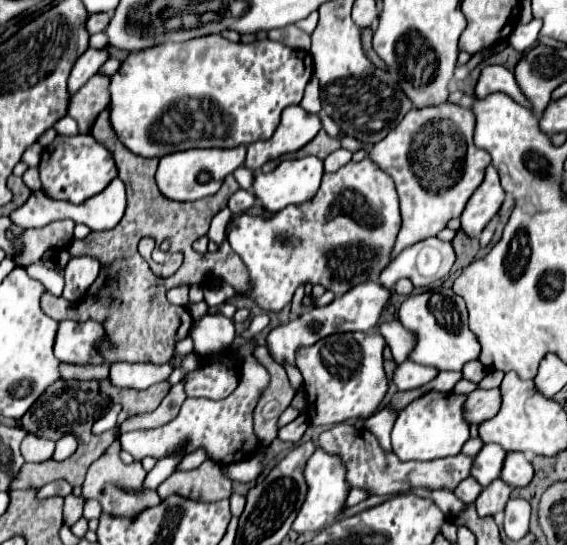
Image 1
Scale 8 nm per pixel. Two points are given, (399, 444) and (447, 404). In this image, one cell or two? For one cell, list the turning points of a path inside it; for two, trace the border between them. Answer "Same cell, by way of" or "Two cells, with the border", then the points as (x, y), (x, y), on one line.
Same cell, by way of (429, 434)

